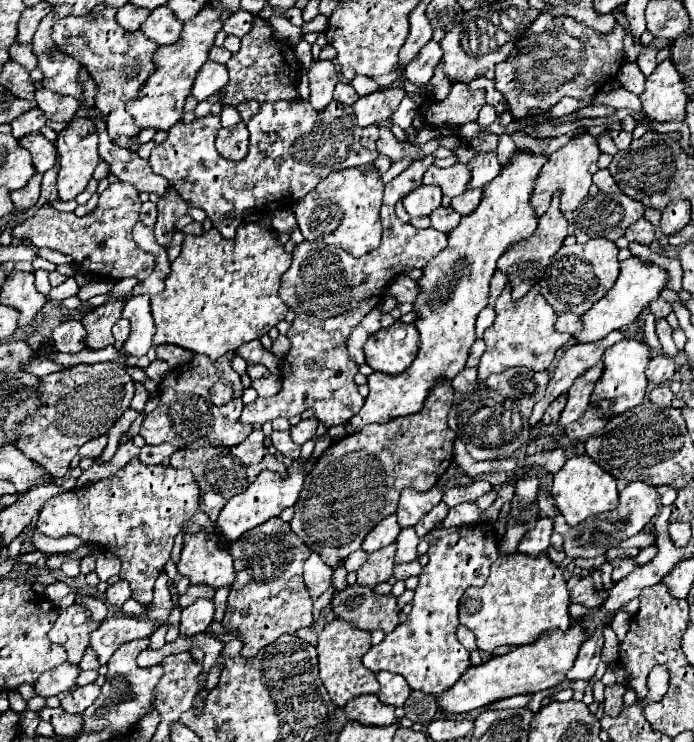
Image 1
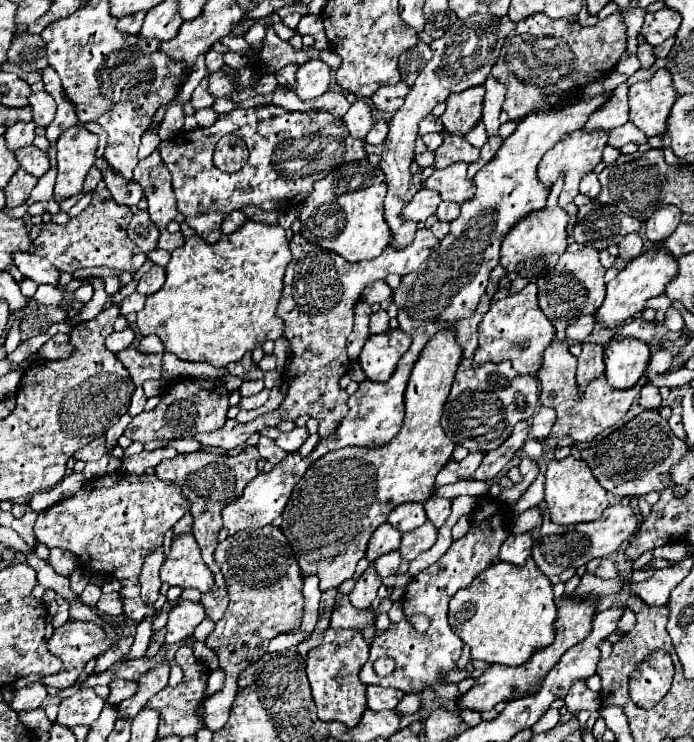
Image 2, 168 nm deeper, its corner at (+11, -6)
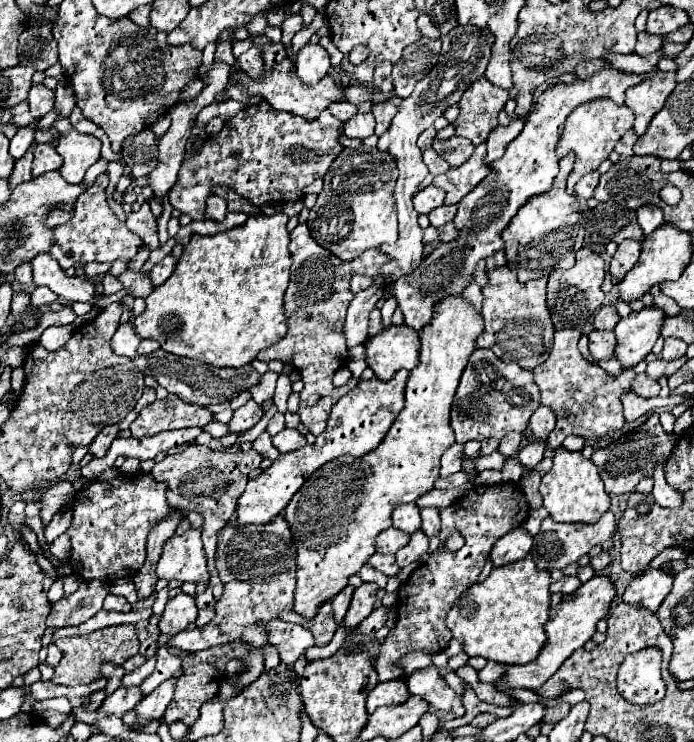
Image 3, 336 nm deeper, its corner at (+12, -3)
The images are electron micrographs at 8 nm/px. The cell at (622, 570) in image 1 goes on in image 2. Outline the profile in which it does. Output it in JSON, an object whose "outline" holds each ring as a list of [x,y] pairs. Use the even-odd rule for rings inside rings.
{"outline":[[[605,558],[601,564],[599,564],[599,568],[597,568],[597,572],[595,572],[599,578],[615,578],[617,576],[617,568],[615,568],[615,564],[609,560],[609,558]]]}

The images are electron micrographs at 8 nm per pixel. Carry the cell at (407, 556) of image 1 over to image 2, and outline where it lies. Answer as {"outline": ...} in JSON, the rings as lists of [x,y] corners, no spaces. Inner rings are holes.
{"outline":[[[391,550],[389,554],[383,554],[383,556],[379,556],[379,558],[375,560],[375,568],[377,568],[377,572],[379,572],[381,578],[393,576],[393,574],[397,572],[399,564],[401,564],[401,554],[399,554],[399,550]]]}

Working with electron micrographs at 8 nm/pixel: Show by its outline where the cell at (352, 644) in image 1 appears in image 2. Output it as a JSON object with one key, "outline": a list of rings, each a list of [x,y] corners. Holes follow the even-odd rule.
{"outline":[[[329,628],[323,632],[323,642],[309,650],[307,654],[307,678],[311,682],[313,700],[317,704],[317,714],[321,720],[331,722],[339,720],[345,726],[355,726],[367,708],[365,684],[359,680],[359,668],[369,656],[369,644],[363,640],[363,634],[357,630]]]}

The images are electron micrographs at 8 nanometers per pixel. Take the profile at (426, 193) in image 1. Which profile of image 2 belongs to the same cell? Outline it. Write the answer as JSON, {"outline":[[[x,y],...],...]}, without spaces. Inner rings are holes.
{"outline":[[[421,188],[421,190],[419,190],[419,192],[417,192],[417,194],[415,194],[407,204],[405,204],[401,216],[403,216],[405,220],[425,222],[431,214],[435,214],[439,202],[441,202],[441,198],[439,198],[437,192]]]}

